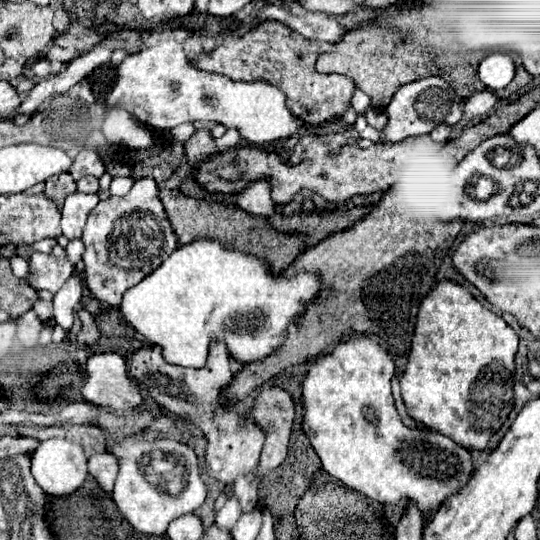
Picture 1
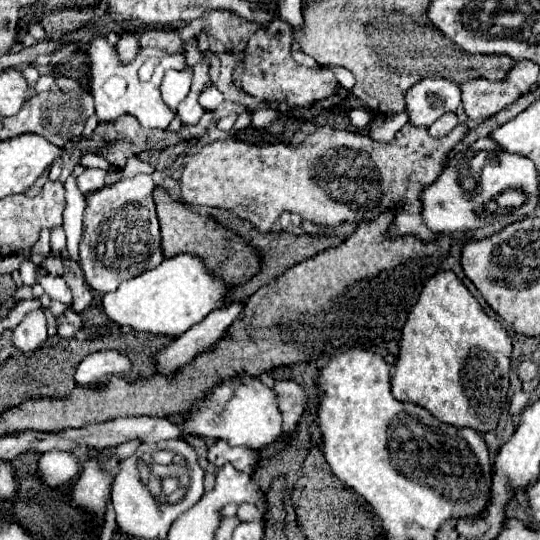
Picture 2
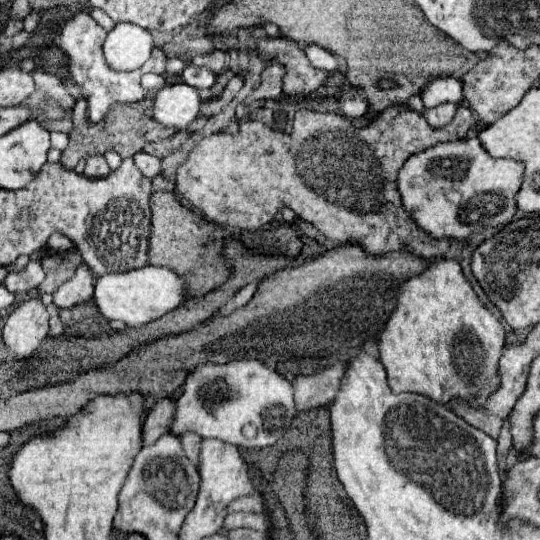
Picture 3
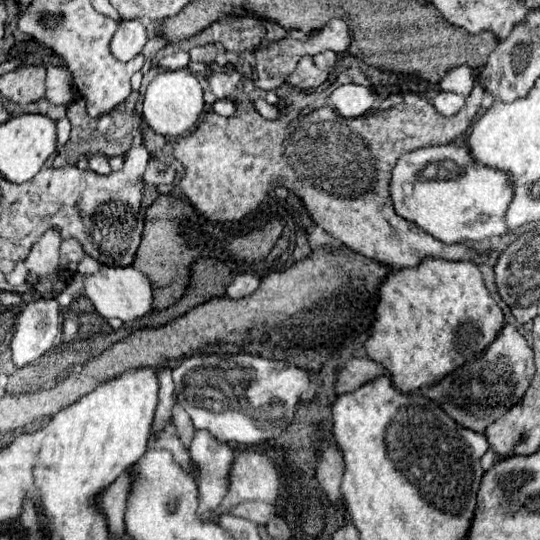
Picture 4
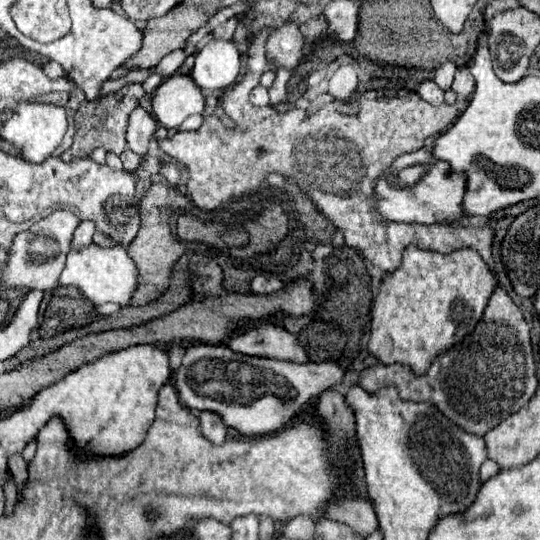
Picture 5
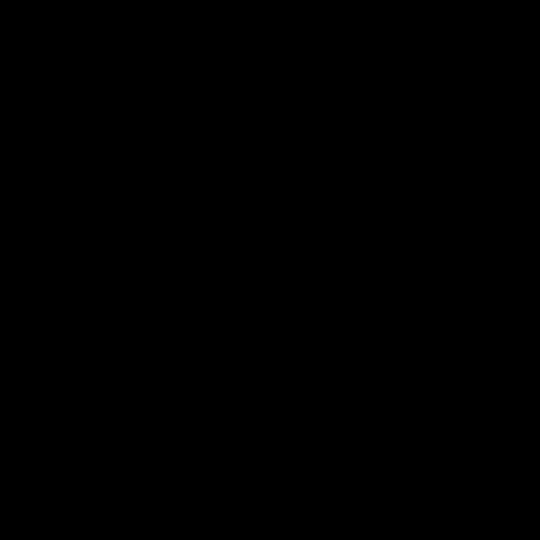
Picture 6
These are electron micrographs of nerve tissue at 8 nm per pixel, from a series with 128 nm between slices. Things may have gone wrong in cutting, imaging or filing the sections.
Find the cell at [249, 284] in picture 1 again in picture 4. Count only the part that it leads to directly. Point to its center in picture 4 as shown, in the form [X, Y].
[120, 292]

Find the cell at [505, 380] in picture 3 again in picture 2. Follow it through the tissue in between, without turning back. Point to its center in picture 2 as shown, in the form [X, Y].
[527, 371]

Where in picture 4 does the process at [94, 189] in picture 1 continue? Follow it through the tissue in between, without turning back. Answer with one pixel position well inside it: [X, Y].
[101, 165]

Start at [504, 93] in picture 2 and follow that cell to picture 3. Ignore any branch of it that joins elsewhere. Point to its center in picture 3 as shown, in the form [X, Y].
[498, 84]

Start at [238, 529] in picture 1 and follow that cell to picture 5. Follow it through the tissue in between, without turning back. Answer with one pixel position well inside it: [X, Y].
[244, 529]

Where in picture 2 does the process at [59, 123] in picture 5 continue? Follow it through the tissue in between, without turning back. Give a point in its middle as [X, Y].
[3, 168]

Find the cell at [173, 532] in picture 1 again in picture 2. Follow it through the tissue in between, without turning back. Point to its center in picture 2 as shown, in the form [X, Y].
[194, 529]

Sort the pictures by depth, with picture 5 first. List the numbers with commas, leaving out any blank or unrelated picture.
5, 4, 3, 2, 1

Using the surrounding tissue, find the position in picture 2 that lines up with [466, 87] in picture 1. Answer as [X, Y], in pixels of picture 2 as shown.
[467, 87]

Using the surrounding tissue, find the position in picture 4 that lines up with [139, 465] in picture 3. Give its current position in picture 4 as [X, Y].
[137, 470]

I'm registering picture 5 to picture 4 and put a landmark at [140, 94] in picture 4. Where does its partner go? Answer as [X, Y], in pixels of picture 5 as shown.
[143, 94]

